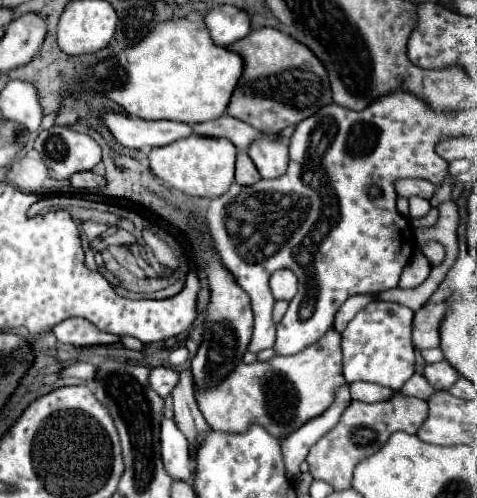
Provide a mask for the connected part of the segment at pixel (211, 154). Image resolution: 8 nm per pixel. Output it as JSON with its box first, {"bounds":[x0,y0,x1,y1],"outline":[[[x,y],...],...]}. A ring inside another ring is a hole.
{"bounds":[149,135,237,199],"outline":[[[189,135],[189,139],[179,139],[177,143],[151,149],[149,153],[151,171],[157,177],[165,179],[185,195],[209,199],[225,193],[235,181],[235,157],[237,149],[233,147],[233,143],[229,143],[229,139],[209,139],[199,135]]]}

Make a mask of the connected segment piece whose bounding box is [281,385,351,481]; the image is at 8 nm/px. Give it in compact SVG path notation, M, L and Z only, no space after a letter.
M349 385L339 387L337 397L335 397L335 403L333 403L325 413L321 413L319 417L309 419L309 423L301 425L297 431L289 433L289 435L281 441L287 475L289 475L293 481L297 481L297 477L301 475L299 465L301 465L301 461L305 461L309 447L311 447L321 435L325 435L327 431L331 431L331 429L339 423L339 417L341 417L341 413L345 411L345 407L349 405L349 401L351 401L351 397L349 397Z

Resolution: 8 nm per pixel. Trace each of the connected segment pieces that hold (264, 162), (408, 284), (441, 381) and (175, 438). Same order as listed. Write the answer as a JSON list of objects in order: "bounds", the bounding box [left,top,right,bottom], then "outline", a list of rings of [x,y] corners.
[{"bounds":[247,139,287,179],"outline":[[[257,139],[247,153],[263,179],[281,177],[287,171],[287,145],[281,139]]]},{"bounds":[398,253,431,289],"outline":[[[415,253],[405,266],[398,287],[410,289],[421,284],[430,274],[431,265],[427,258],[421,253]]]},{"bounds":[423,361,459,391],"outline":[[[439,361],[439,363],[427,365],[423,375],[425,375],[425,379],[429,381],[429,385],[435,387],[437,391],[449,389],[449,387],[459,379],[459,373],[457,373],[447,361]]]},{"bounds":[161,419,191,481],"outline":[[[161,419],[161,457],[167,473],[175,481],[191,479],[191,457],[189,457],[189,441],[179,431],[173,419]]]}]

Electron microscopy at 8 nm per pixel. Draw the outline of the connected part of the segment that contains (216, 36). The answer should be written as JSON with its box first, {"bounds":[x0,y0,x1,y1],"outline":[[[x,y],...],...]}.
{"bounds":[205,5,251,47],"outline":[[[219,5],[209,11],[205,23],[211,31],[215,43],[229,47],[231,43],[243,39],[251,31],[251,17],[247,11],[233,5]]]}

